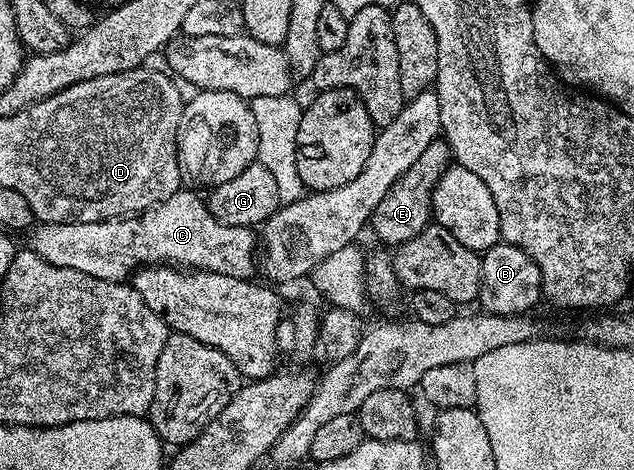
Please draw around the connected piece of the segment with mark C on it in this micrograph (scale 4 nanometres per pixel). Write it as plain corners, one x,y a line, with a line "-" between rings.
181,189
175,191
164,203
148,211
125,215
119,219
103,219
97,223
40,223
31,232
30,249
38,253
38,257
50,261
50,265
62,269
78,269
82,273
90,273
90,277
111,283
125,282
145,265
171,265
181,269
222,273
226,277
249,278
253,274
253,228
231,227
218,222
208,211
207,202
196,195
199,194
195,190

